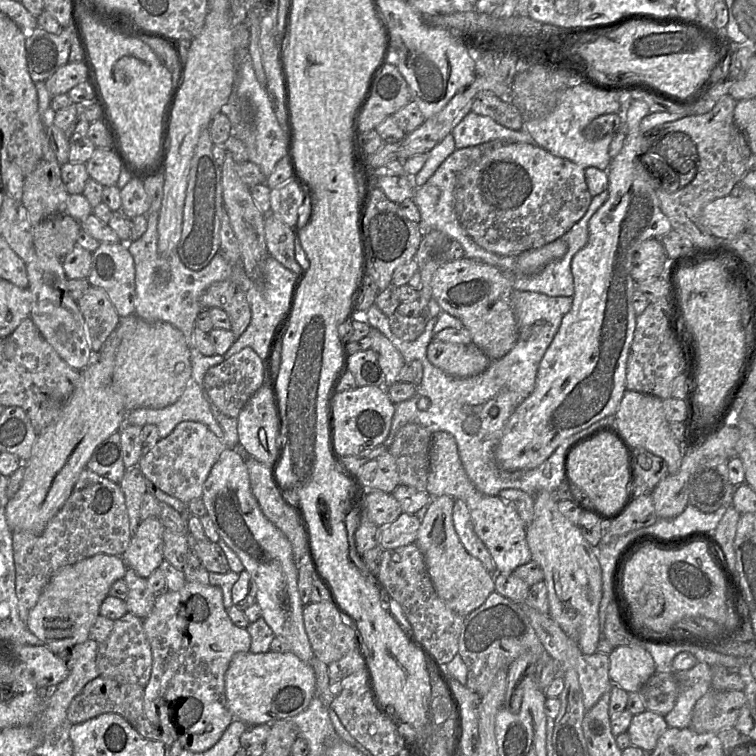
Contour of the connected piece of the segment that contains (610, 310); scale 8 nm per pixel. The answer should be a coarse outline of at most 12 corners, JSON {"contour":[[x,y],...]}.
{"contour":[[622,111],[608,199],[533,391],[494,450],[525,472],[615,414],[637,314],[635,254],[672,230]]}

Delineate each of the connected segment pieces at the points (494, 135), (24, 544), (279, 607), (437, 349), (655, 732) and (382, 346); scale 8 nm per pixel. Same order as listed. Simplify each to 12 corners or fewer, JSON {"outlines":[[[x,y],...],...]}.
{"outlines":[[[470,111],[452,130],[456,149],[489,141],[534,144],[525,130]],[[84,469],[40,535],[12,534],[21,621],[60,568],[121,557],[119,484]],[[224,450],[202,501],[274,636],[309,663],[298,566]],[[434,336],[427,359],[458,378],[482,373],[491,359],[475,344]],[[646,710],[632,717],[632,746],[652,752],[668,728],[663,716]],[[377,329],[368,336],[385,375],[385,387],[398,381],[406,364]]]}

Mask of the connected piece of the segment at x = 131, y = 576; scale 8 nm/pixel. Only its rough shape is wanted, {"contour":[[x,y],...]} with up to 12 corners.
{"contour":[[131,568],[123,580],[128,587],[127,611],[143,620],[157,594]]}

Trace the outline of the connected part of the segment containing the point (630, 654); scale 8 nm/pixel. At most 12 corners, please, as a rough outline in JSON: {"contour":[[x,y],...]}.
{"contour":[[641,645],[613,648],[612,686],[639,692],[656,672]]}

